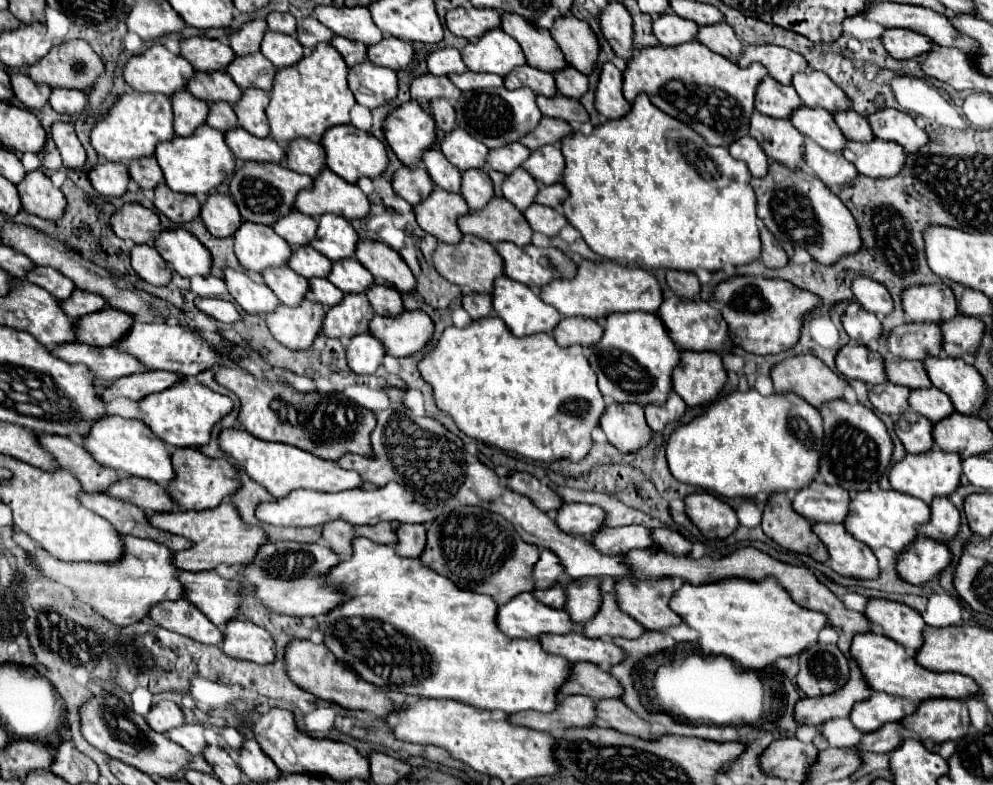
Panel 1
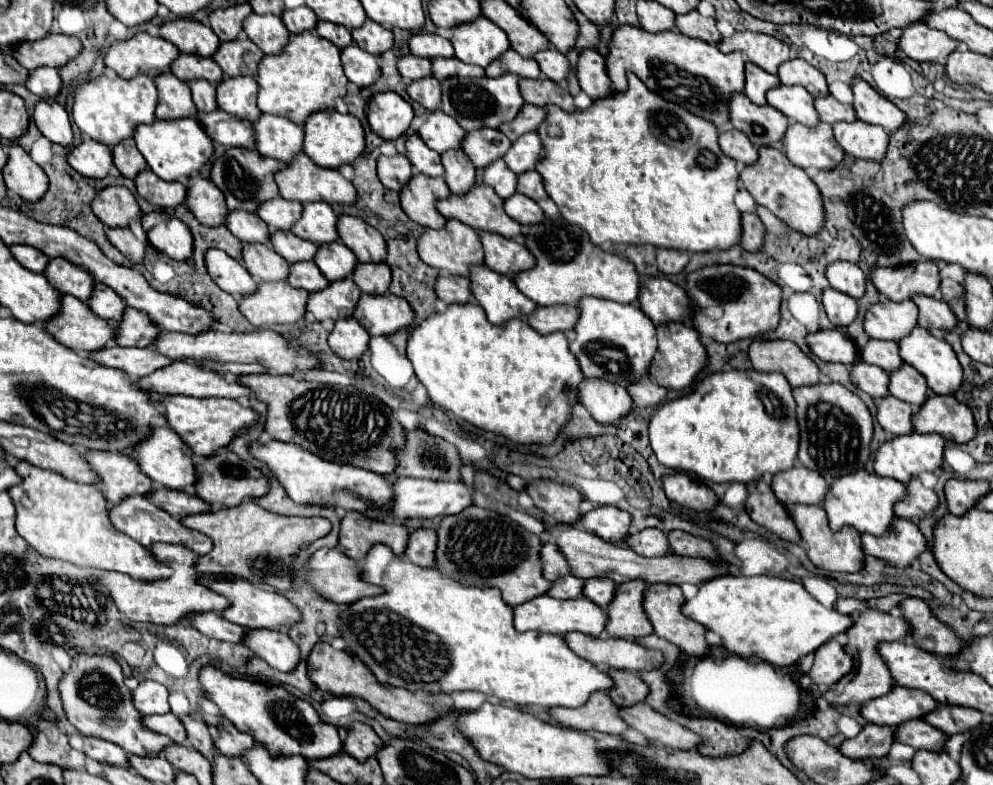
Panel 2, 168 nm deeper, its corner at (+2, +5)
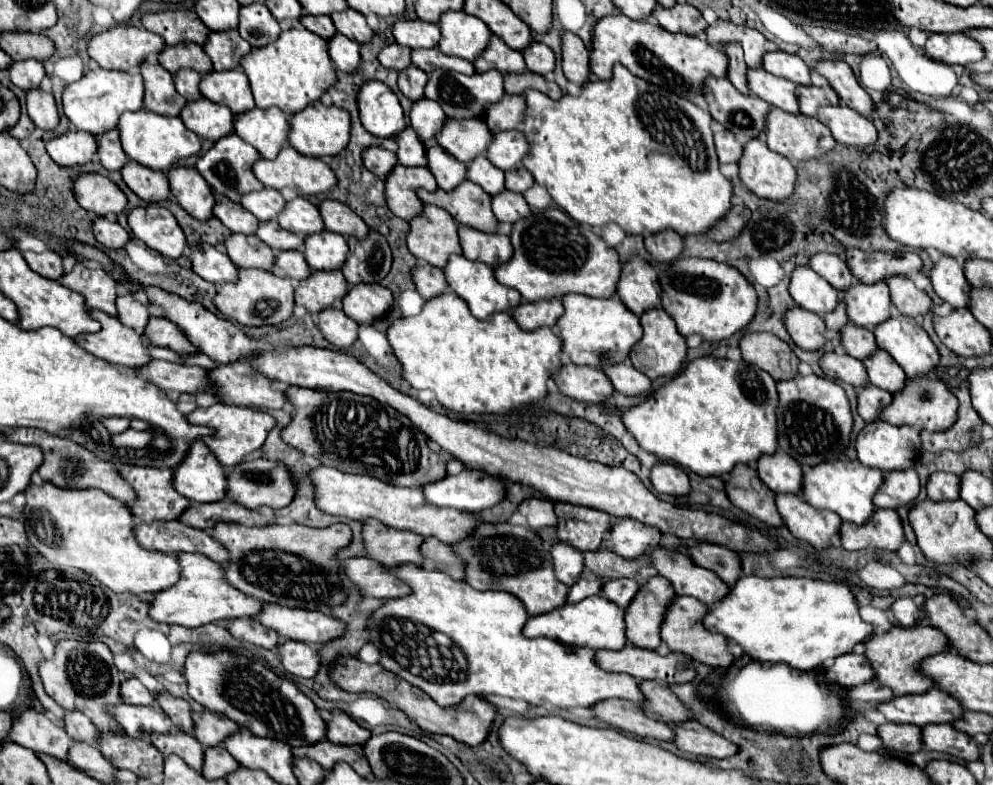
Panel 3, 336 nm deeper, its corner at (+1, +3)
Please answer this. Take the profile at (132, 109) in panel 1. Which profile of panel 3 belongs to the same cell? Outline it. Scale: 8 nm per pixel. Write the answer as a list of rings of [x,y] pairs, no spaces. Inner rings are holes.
[[[97,67],[63,89],[63,113],[79,131],[87,131],[95,137],[115,129],[123,111],[139,109],[143,109],[143,79],[139,71],[109,71]]]

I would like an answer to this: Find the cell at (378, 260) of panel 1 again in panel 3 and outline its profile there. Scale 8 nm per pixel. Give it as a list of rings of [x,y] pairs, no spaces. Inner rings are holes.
[[[325,199],[317,209],[319,209],[321,217],[323,217],[323,223],[325,223],[327,231],[339,233],[343,237],[349,237],[349,235],[353,235],[357,239],[367,237],[369,227],[365,225],[363,219],[359,219],[359,215],[355,215],[351,211],[351,207],[343,205],[339,201]]]

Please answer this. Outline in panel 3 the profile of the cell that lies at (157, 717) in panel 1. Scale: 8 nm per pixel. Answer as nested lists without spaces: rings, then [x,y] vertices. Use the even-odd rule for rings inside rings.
[[[125,679],[121,683],[119,695],[129,705],[153,705],[155,703],[153,693],[143,683],[139,683],[137,679]]]

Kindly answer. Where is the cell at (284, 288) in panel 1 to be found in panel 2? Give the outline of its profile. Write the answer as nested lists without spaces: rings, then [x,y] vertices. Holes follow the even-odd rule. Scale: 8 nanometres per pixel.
[[[244,245],[242,259],[250,275],[258,281],[286,281],[290,275],[290,265],[270,247]]]

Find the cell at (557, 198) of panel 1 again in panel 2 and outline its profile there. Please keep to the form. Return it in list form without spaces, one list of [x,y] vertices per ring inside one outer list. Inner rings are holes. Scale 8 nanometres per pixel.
[[[530,171],[530,173],[520,175],[518,193],[524,193],[526,197],[532,197],[534,201],[548,197],[546,187],[544,187],[544,179],[542,179],[542,175],[538,175],[538,171]]]

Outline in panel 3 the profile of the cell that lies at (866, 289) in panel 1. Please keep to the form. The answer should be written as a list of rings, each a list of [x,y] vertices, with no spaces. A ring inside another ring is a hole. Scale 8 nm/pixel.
[[[817,253],[809,259],[809,267],[819,273],[823,279],[827,279],[835,289],[847,289],[855,281],[851,275],[847,263],[831,253]]]

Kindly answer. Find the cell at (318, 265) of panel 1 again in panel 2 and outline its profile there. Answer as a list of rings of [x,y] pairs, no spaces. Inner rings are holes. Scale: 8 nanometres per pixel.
[[[274,233],[272,249],[280,253],[288,263],[312,261],[318,251],[318,247],[312,241],[298,239],[294,233]]]

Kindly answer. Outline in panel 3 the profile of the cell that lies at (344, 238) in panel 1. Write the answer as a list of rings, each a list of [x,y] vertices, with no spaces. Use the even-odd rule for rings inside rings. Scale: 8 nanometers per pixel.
[[[295,197],[293,201],[289,201],[285,209],[279,213],[277,221],[283,229],[299,237],[307,237],[307,235],[313,235],[325,229],[319,209],[303,197]]]

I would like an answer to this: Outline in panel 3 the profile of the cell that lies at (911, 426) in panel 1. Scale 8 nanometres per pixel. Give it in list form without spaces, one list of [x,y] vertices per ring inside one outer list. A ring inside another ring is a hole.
[[[867,383],[865,387],[857,389],[857,413],[865,419],[865,423],[879,419],[879,411],[891,403],[891,393]]]

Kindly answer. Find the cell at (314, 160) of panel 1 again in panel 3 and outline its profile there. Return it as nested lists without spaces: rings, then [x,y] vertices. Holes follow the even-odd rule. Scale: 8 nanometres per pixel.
[[[255,107],[235,115],[235,133],[253,145],[265,159],[275,159],[275,155],[287,143],[289,119],[277,107],[267,107],[267,111]]]

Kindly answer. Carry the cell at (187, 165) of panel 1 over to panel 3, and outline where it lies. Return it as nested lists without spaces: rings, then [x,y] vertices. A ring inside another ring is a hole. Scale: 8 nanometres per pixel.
[[[141,109],[135,113],[123,113],[119,117],[117,129],[119,129],[121,147],[127,153],[127,157],[157,171],[167,171],[179,159],[195,155],[201,149],[199,137],[193,131],[189,131],[179,117],[163,117],[147,109]]]

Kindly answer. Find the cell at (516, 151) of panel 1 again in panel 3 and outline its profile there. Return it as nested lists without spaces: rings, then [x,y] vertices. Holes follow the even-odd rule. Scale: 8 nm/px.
[[[447,117],[435,141],[461,163],[469,163],[475,155],[485,153],[493,135],[481,119],[451,119]]]

